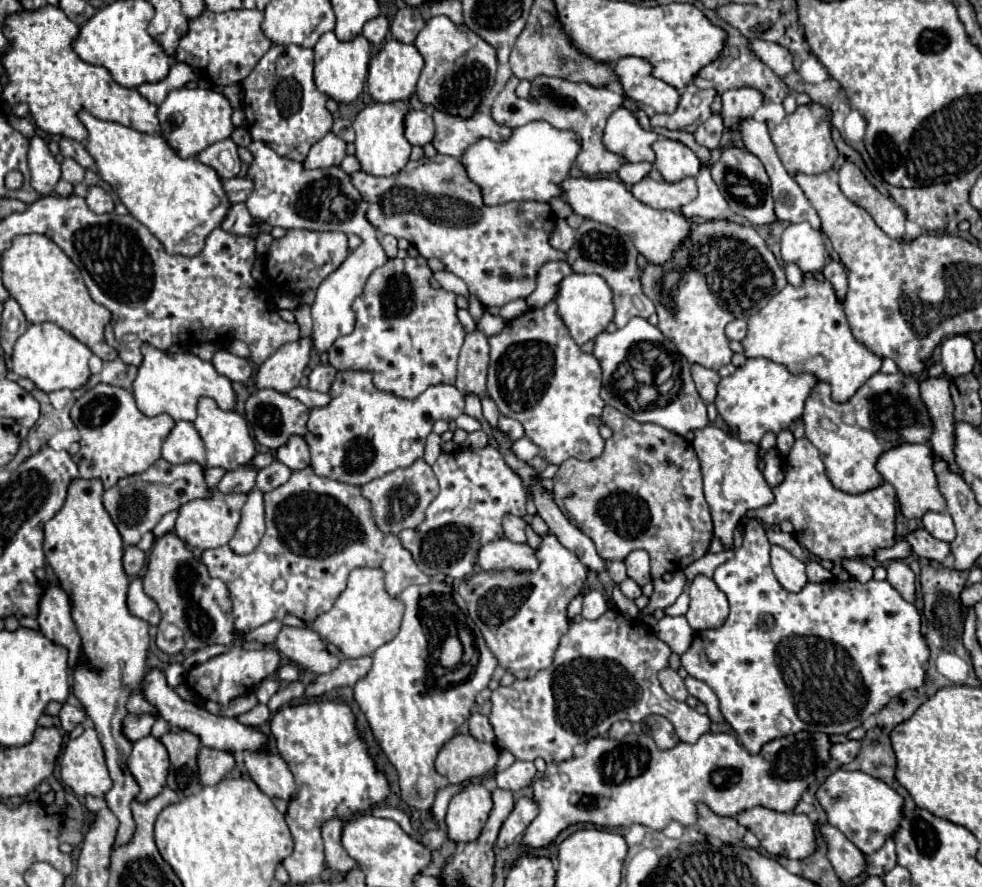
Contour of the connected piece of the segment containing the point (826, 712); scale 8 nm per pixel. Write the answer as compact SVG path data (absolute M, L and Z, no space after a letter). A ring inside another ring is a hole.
M750 519L744 525L744 543L742 547L736 551L734 559L722 563L716 573L714 573L714 581L718 583L718 587L726 593L728 601L730 601L730 615L724 621L722 627L718 629L704 629L698 631L688 647L686 653L682 653L682 667L688 671L688 675L708 683L712 687L712 691L716 693L716 697L720 699L720 711L724 715L724 719L730 723L730 727L736 731L738 741L742 743L742 747L746 751L750 751L752 755L756 755L760 751L760 747L772 739L784 737L788 733L798 733L798 731L810 731L810 733L850 733L852 729L856 729L858 725L862 725L862 721L874 713L878 713L880 709L884 709L896 695L900 695L902 691L908 689L918 689L924 685L926 679L926 665L928 665L928 657L930 657L930 649L926 645L926 639L920 631L920 613L918 609L904 601L900 597L900 593L888 583L888 581L868 581L868 583L860 583L856 579L850 581L838 581L838 579L830 579L830 581L822 581L822 583L806 583L806 587L798 593L786 591L778 579L774 577L772 569L770 569L770 541L766 537L766 531L762 527L762 523L758 519Z

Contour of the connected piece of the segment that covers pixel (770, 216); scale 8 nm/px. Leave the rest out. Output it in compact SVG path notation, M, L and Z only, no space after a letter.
M738 145L724 147L720 159L710 167L710 173L734 213L744 215L754 225L764 225L764 223L774 221L774 211L772 211L774 203L772 203L770 181L768 181L762 161L756 155L752 155L748 149L738 147Z

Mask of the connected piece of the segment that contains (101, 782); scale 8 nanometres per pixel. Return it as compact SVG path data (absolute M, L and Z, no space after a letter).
M88 727L78 739L70 739L66 743L60 761L60 775L64 785L80 797L104 797L112 787L112 779L104 763L104 751L92 727Z

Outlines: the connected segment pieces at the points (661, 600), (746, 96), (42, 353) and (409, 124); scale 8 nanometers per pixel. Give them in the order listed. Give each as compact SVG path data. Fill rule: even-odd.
M676 573L672 581L664 581L664 579L654 579L654 593L648 601L648 605L640 611L642 615L652 615L656 609L664 609L668 605L672 605L678 595L684 591L686 581L684 581L684 573Z
M738 87L728 89L722 95L722 117L724 125L738 131L738 121L744 117L752 117L754 111L764 103L764 97L754 87Z
M40 323L30 325L26 333L18 337L12 353L12 371L20 377L28 377L30 381L34 381L34 385L44 393L52 393L64 387L78 389L90 377L88 369L90 357L92 351L84 343L80 343L74 335L60 329L56 323Z
M412 109L404 121L404 127L406 127L406 139L412 143L412 145L426 145L426 143L432 143L434 135L436 135L436 127L434 127L434 121L432 117L426 113L426 111L416 111Z

